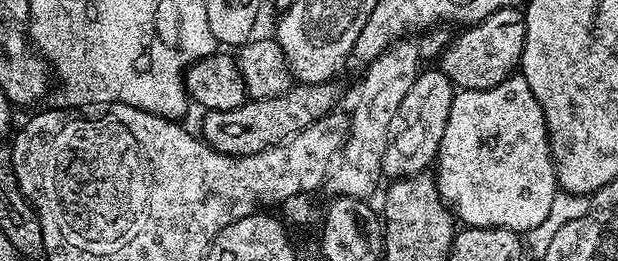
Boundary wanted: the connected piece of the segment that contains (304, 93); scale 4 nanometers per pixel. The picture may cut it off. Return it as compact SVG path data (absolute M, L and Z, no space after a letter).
M337 83L301 85L271 99L246 100L244 105L233 110L208 110L201 121L199 133L205 144L216 153L225 153L228 157L255 155L273 145L282 145L320 117L334 112L340 97L341 89Z

